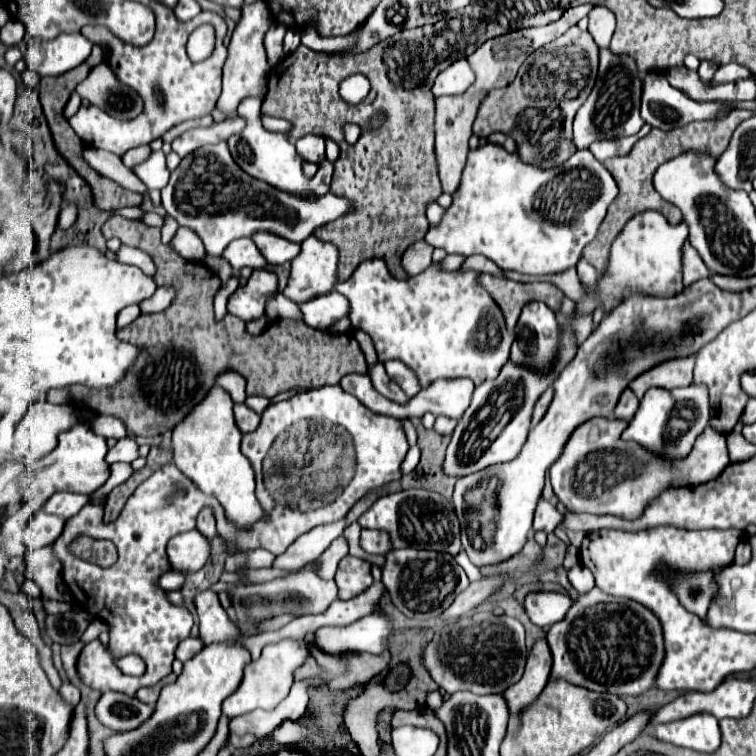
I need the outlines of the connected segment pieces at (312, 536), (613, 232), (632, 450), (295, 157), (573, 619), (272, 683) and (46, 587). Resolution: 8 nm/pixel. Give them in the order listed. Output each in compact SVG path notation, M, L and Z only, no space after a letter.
M345 520L313 528L311 532L299 536L299 540L295 540L283 554L279 554L273 560L273 568L289 572L301 570L305 564L317 560L329 548L329 544L343 534L345 528L347 528Z
M707 120L707 122L691 122L685 124L681 128L673 128L669 132L655 132L651 130L645 138L641 138L633 146L633 150L627 156L618 156L607 159L605 166L614 177L617 186L619 186L619 194L617 198L611 202L605 220L599 226L599 232L595 236L595 248L589 252L595 252L593 256L589 256L589 262L593 262L593 266L603 272L605 264L607 264L607 256L609 256L609 246L611 240L615 240L619 228L623 228L623 222L627 222L631 216L635 216L637 212L643 212L647 208L663 212L667 216L669 222L681 222L681 212L679 208L675 208L671 202L663 200L655 188L653 188L653 174L659 168L659 164L667 162L671 156L677 156L677 152L687 150L687 148L697 148L697 150L707 150L711 152L715 158L721 156L721 152L725 152L729 142L715 142L715 120Z
M595 416L575 428L569 436L561 456L551 466L551 486L557 498L573 514L613 514L627 520L639 518L655 496L671 488L677 480L687 480L691 486L705 484L719 476L729 464L725 434L707 426L695 440L689 456L683 460L665 460L663 456L635 444L623 442L621 432L627 428L625 420Z
M247 97L239 104L239 116L245 120L245 128L229 138L229 150L235 162L251 176L265 180L267 184L275 188L283 188L285 192L299 192L299 194L327 194L329 182L333 174L333 164L325 160L325 164L319 164L319 172L313 178L305 178L301 170L301 156L297 154L295 146L291 144L285 134L275 134L263 128L261 124L261 106L263 98Z
M597 586L573 600L565 618L547 630L547 642L553 654L551 678L565 678L571 684L617 696L651 690L665 658L659 618L643 604L605 594Z
M281 640L279 644L271 644L265 646L261 652L261 658L257 662L249 662L245 668L245 678L241 682L241 686L237 688L237 692L233 692L233 696L229 696L223 702L221 712L227 718L235 718L247 712L253 712L257 708L275 708L287 694L291 688L291 674L295 668L299 668L305 658L309 654L309 648L305 642L297 642L297 640Z
M51 546L27 554L25 576L39 584L39 588L43 592L43 598L61 600L61 602L71 604L71 596L69 594L59 594L57 592L57 582L61 578L61 564L55 558Z

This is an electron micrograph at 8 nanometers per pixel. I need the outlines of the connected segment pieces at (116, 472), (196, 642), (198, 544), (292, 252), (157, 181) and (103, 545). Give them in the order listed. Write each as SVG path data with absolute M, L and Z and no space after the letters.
M127 462L111 464L111 476L109 476L109 480L107 480L107 482L93 494L93 498L105 498L115 486L119 486L121 482L125 482L131 474L133 474L131 464L127 464Z
M189 636L189 638L181 640L181 644L177 646L175 658L181 660L181 662L185 662L185 660L189 660L191 656L195 656L201 648L203 648L203 642L201 642L199 638L191 638L191 636Z
M189 530L169 542L167 554L175 570L197 572L209 560L211 544L199 530Z
M255 232L255 236L251 238L269 264L283 264L293 260L299 254L299 244L291 240L283 240L281 236L271 232Z
M161 150L153 152L147 162L135 166L135 174L145 182L145 186L149 190L153 190L153 188L161 190L169 180L169 170L165 166L165 154Z
M77 536L71 544L69 544L69 552L77 558L83 558L91 564L97 564L102 568L107 568L111 564L115 564L117 560L117 550L113 546L113 542L109 540L95 540L95 538L87 538L87 536Z

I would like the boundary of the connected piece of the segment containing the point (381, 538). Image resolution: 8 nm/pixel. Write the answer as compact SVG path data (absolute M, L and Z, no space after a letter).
M363 530L361 532L361 548L375 556L385 556L391 546L391 536L381 530Z

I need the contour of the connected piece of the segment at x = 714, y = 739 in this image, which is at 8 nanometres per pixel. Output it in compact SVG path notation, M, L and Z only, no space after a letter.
M699 712L687 720L675 720L671 724L657 724L653 734L659 740L697 752L715 752L721 744L719 720L707 712Z

